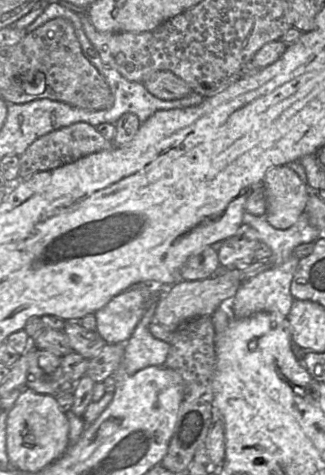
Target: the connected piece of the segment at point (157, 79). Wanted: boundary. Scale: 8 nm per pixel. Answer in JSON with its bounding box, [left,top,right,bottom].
[143,71,193,100]

